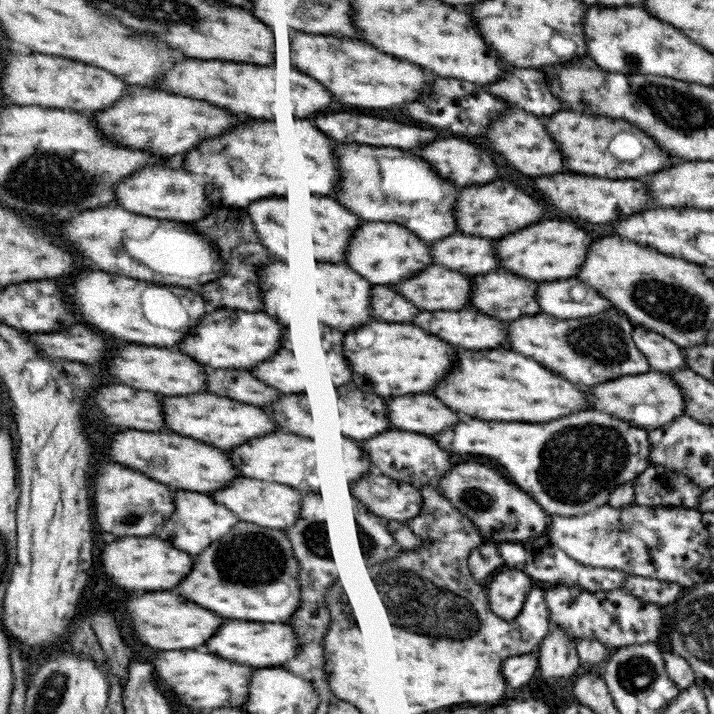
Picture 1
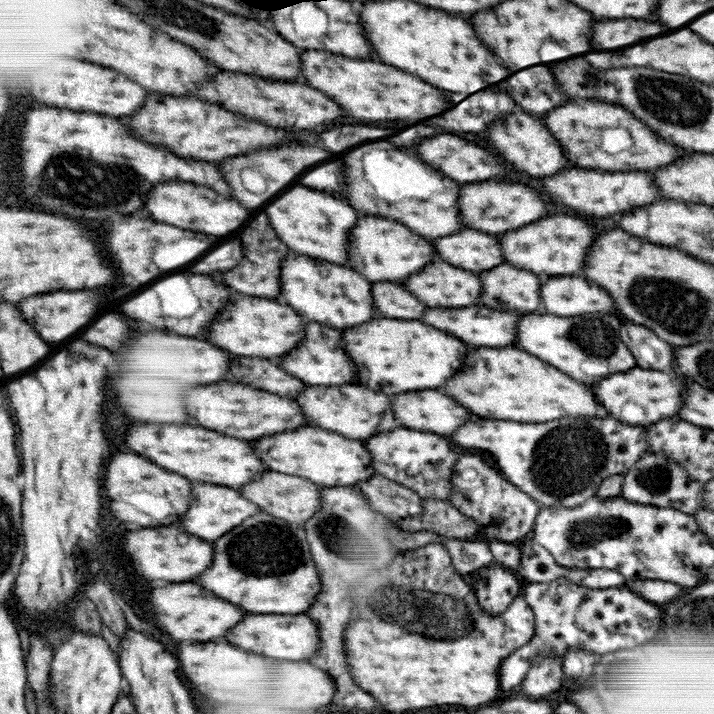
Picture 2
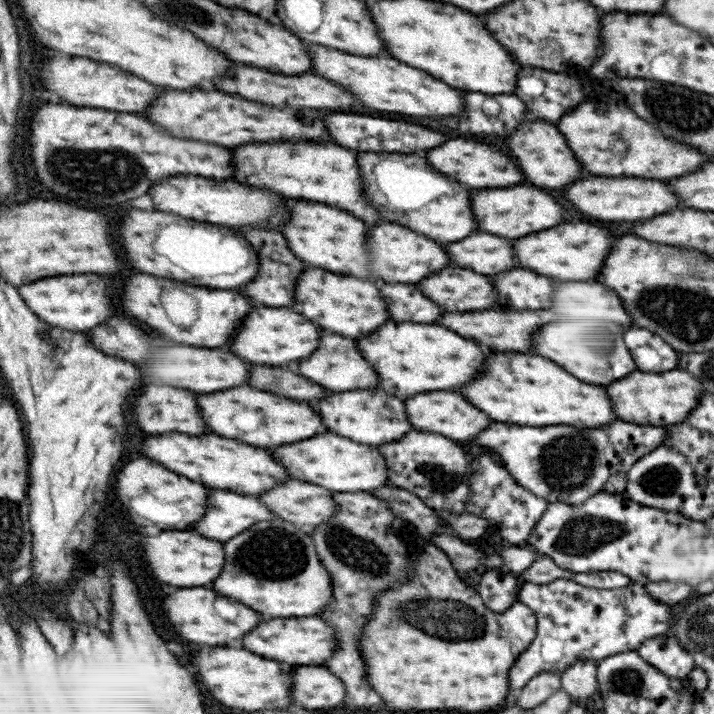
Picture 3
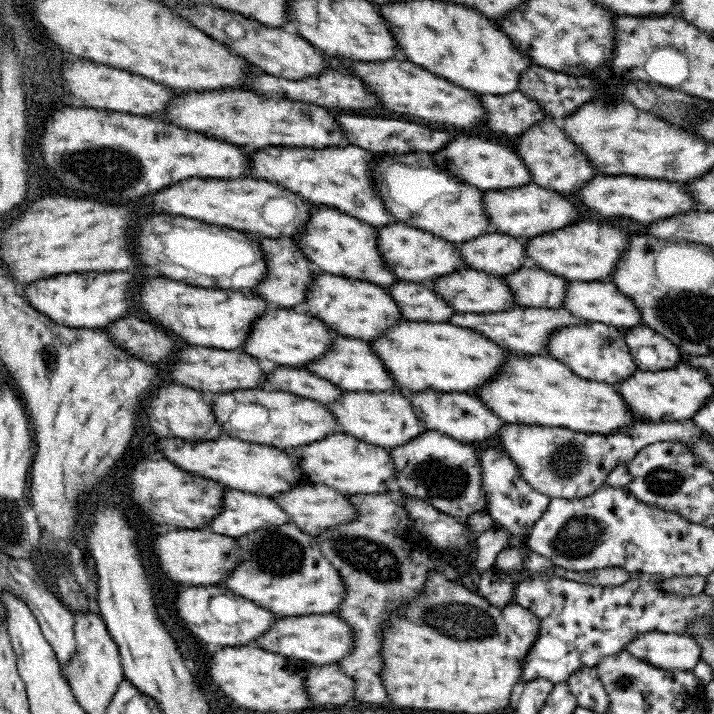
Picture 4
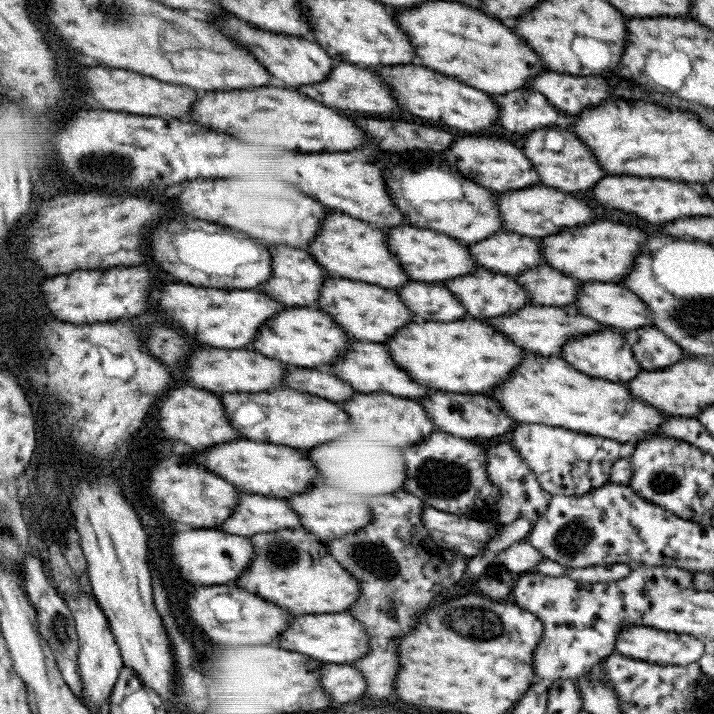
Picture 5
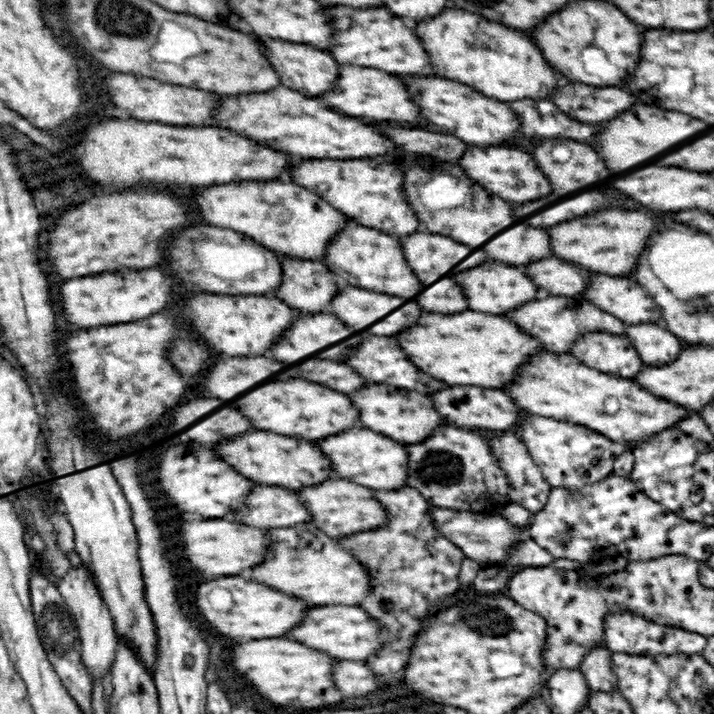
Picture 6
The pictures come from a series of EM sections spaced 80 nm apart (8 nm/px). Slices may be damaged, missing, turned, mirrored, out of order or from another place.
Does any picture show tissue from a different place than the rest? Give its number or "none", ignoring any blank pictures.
none

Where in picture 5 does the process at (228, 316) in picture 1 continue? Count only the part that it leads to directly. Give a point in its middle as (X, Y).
(304, 338)

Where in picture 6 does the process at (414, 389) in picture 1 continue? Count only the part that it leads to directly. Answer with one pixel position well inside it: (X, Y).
(468, 349)

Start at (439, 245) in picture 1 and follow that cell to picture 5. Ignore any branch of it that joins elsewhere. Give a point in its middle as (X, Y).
(504, 253)

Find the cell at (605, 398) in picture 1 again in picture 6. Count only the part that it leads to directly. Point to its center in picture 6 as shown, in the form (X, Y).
(701, 376)

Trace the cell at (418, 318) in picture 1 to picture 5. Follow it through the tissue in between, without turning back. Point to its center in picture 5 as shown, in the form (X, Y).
(542, 330)

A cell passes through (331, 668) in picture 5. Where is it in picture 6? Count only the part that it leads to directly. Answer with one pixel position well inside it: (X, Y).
(352, 679)

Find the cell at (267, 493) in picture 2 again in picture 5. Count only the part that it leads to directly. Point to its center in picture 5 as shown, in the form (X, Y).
(328, 513)

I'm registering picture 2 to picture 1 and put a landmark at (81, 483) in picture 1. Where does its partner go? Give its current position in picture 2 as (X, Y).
(82, 473)

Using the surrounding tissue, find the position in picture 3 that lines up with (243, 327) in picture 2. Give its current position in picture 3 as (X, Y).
(248, 336)

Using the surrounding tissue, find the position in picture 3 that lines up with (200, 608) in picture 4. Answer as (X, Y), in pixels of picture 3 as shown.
(200, 608)

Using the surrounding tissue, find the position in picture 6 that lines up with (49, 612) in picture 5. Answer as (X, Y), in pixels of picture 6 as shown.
(46, 606)

